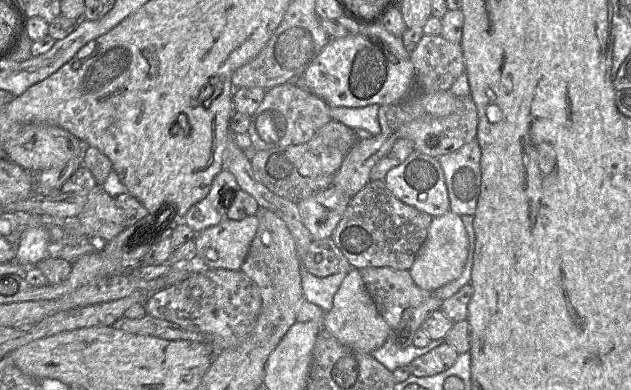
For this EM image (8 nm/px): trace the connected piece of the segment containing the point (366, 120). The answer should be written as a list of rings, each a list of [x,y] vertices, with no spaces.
[[[371,104],[365,107],[330,107],[331,118],[351,129],[365,129],[373,136],[378,135],[381,127],[378,120],[380,105]]]

